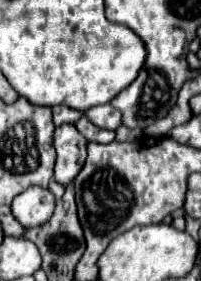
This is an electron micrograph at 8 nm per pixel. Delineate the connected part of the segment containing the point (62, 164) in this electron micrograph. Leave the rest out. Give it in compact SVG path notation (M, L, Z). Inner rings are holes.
M63 123L53 133L53 145L57 149L55 181L69 185L85 165L87 141L81 133L77 133L75 123Z

